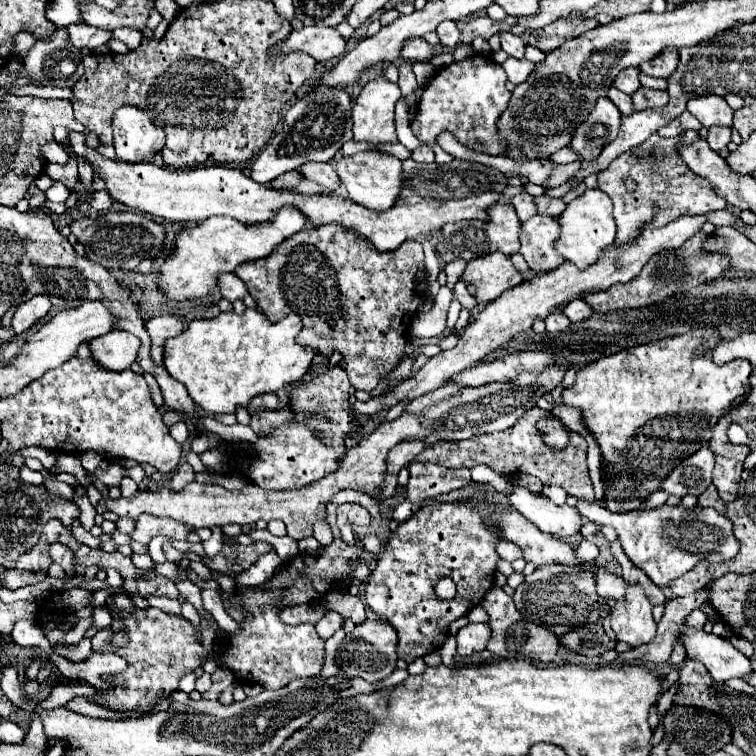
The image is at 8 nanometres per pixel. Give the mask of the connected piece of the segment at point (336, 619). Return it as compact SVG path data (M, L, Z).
M326 610L326 614L324 614L324 616L320 618L320 622L316 624L316 630L318 630L318 634L326 640L326 638L330 638L336 630L340 630L342 624L344 624L344 616L340 616L340 614L334 612L334 610Z

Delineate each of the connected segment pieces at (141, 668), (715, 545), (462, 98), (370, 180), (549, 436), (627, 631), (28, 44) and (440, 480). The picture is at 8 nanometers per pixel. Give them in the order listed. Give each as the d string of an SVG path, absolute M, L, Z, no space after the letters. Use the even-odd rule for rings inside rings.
M134 608L132 616L126 616L122 622L114 620L110 630L100 630L92 638L92 648L94 652L116 652L124 656L128 660L128 668L116 676L108 676L108 682L112 682L114 690L104 692L102 698L94 702L112 710L150 710L160 696L178 690L178 684L184 674L194 672L204 662L206 654L198 654L198 644L194 636L196 632L190 620L166 614L158 608ZM120 630L124 630L130 640L126 648L116 648L112 644L112 636Z
M578 502L578 512L586 516L590 522L600 526L612 526L622 542L622 550L640 570L648 574L648 578L658 588L668 588L672 580L680 578L688 570L692 570L698 562L726 562L736 556L740 550L740 542L732 536L732 522L720 516L714 508L688 508L662 504L652 510L632 510L624 514L610 512L608 508L596 502Z
M472 56L462 62L452 62L440 70L432 82L424 88L420 104L416 108L416 118L410 128L424 144L434 144L442 130L452 132L464 146L476 152L486 152L500 156L504 152L504 142L498 138L496 120L508 106L510 92L506 90L504 68L484 56Z
M358 152L348 158L340 158L334 162L334 170L340 176L342 184L348 190L348 196L370 210L386 212L390 210L398 200L402 192L402 162L396 156L380 154L380 152Z
M552 417L540 421L538 429L544 434L543 440L544 442L548 442L548 446L552 446L552 448L564 448L564 446L568 445L569 434L559 418Z
M628 584L626 596L616 600L614 610L610 612L612 630L620 642L630 646L640 646L652 642L656 636L656 622L652 620L652 602L644 594L640 584Z
M20 32L15 37L13 57L22 60L22 58L30 52L30 48L32 48L36 42L38 42L38 38L36 38L32 32Z
M414 462L408 466L408 470L410 480L406 486L406 498L414 504L422 504L428 498L448 494L472 482L468 468L446 468Z

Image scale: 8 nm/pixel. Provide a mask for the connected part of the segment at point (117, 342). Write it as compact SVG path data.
M112 330L90 342L92 356L108 370L126 370L136 360L140 340L124 330Z

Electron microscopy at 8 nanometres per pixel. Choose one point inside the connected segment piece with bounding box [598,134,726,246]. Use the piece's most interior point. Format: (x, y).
(666, 190)

